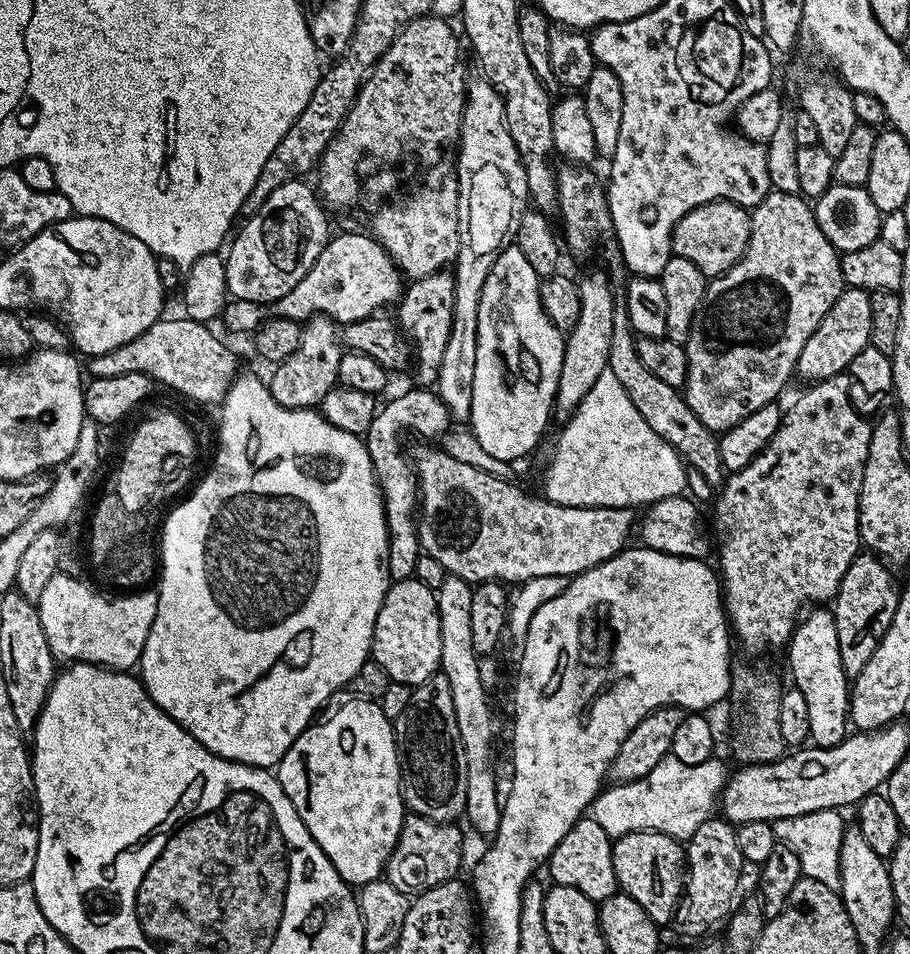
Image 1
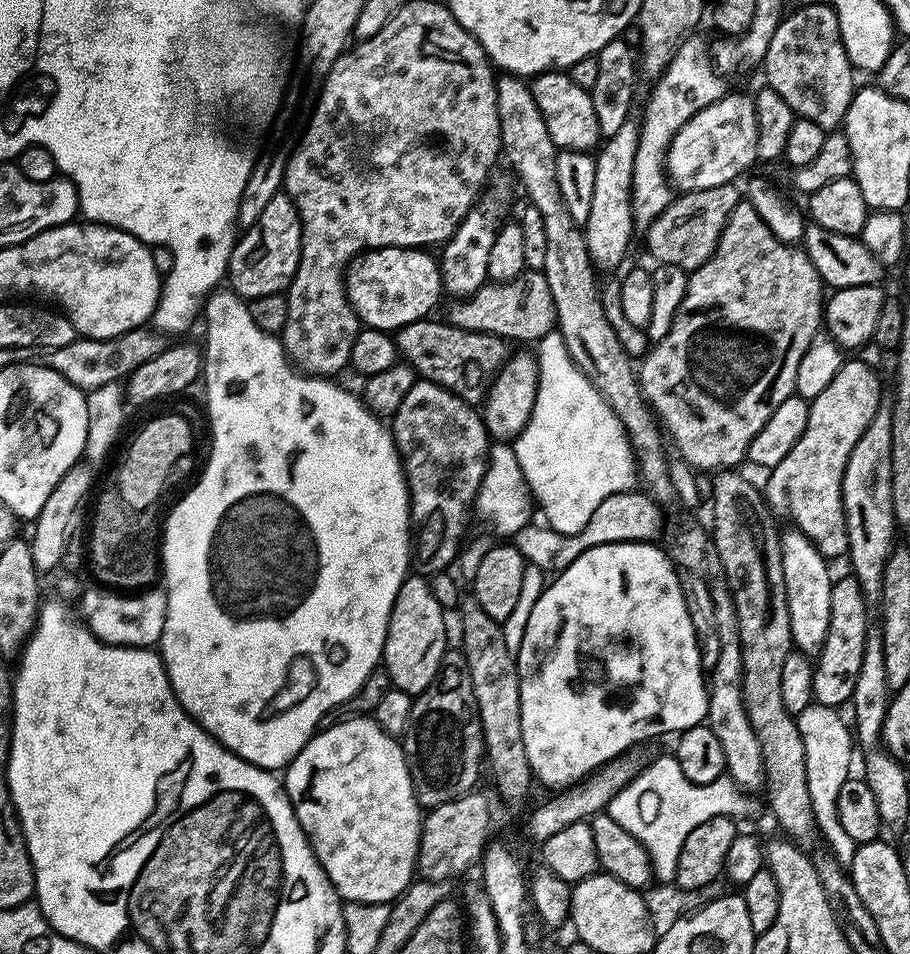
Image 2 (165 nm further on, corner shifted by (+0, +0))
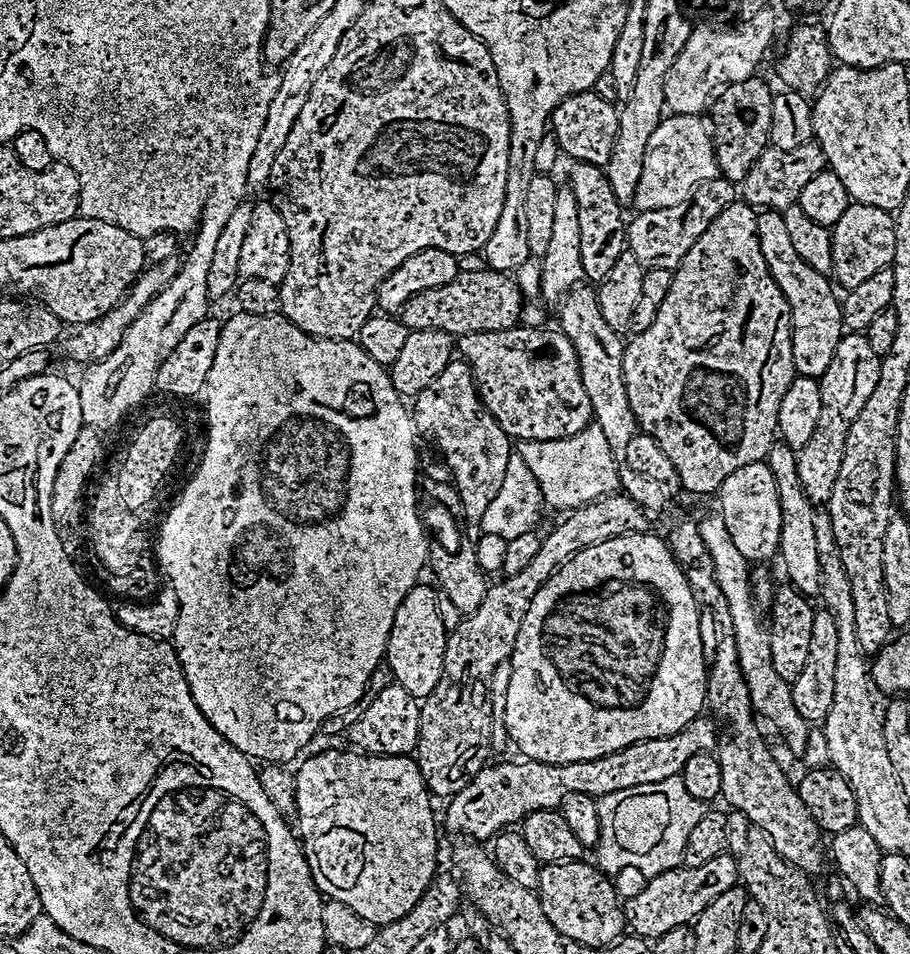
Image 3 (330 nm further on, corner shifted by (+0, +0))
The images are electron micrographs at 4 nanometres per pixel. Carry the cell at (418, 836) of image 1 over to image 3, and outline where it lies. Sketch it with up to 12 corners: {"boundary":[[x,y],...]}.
{"boundary":[[717,721],[569,764],[492,762],[442,824],[488,842],[568,794],[677,778],[712,752]]}

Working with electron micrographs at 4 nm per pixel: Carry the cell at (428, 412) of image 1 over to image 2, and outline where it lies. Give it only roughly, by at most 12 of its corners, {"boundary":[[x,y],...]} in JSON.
{"boundary":[[420,378],[390,417],[410,568],[457,563],[484,417]]}

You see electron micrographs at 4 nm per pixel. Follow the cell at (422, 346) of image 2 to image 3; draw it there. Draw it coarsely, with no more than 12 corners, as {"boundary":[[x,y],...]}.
{"boundary":[[555,327],[468,332],[458,352],[513,441],[593,423]]}

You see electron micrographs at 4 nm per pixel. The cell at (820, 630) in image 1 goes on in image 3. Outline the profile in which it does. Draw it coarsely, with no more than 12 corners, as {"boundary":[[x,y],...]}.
{"boundary":[[797,449],[766,457],[781,500],[778,556],[787,583],[819,597],[816,512],[798,476]]}

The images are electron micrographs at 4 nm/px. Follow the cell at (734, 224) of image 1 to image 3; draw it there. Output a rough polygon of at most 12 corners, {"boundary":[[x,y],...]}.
{"boundary":[[717,174],[678,206],[636,212],[626,248],[675,269],[738,188]]}

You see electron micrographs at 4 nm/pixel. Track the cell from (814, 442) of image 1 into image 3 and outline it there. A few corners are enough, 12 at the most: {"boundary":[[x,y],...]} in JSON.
{"boundary":[[867,335],[840,337],[818,377],[818,430],[796,457],[813,505],[827,505],[846,434],[874,386]]}

